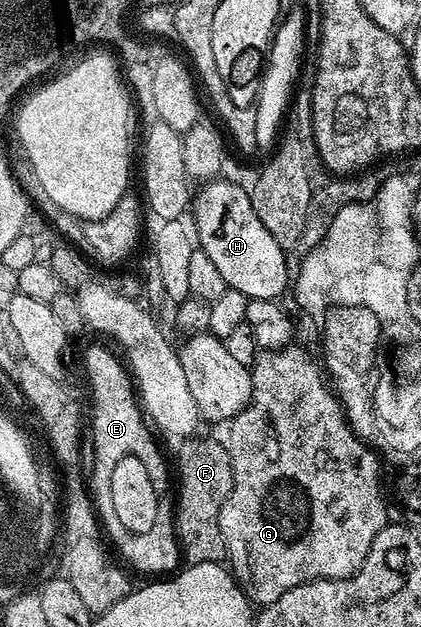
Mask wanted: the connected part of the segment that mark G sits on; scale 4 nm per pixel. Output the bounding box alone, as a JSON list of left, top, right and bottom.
[219,345,389,605]

